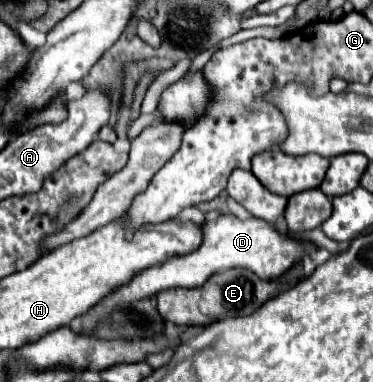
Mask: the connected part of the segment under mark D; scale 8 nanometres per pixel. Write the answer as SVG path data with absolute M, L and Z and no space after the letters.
M220 215L218 221L204 223L202 231L204 231L204 241L194 253L188 253L182 257L172 257L172 261L166 261L164 265L138 273L128 285L122 285L120 289L110 293L110 297L106 297L96 307L92 307L86 315L82 315L80 317L82 333L92 333L90 329L94 325L108 321L108 315L112 313L112 309L116 309L116 305L122 305L124 301L138 301L140 297L152 297L158 291L170 289L170 287L200 287L200 285L204 285L204 281L208 281L208 277L212 273L220 273L230 267L252 269L260 279L270 281L270 279L280 277L284 271L288 271L292 267L294 261L298 261L306 255L304 243L278 233L274 229L274 225L260 221L256 217L242 221L234 215Z

